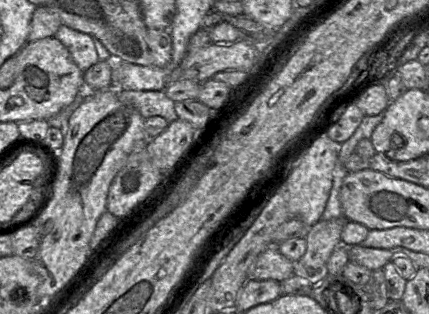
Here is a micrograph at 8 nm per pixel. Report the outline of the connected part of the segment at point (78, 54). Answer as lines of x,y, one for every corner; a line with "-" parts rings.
61,25
54,35
70,52
77,67
87,71
99,61
99,57
90,35

